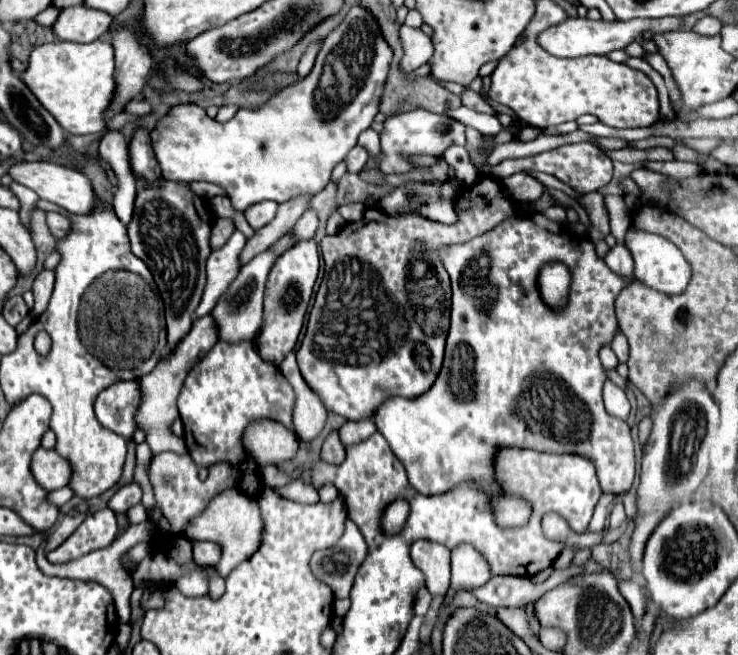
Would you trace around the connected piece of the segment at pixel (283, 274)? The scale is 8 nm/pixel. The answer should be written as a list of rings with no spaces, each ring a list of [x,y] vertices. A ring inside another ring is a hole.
[[[305,240],[293,246],[275,262],[267,280],[267,288],[265,288],[263,326],[257,334],[257,346],[261,350],[263,360],[279,366],[281,360],[295,348],[299,332],[303,328],[303,318],[305,318],[311,294],[313,294],[317,274],[319,274],[319,252],[313,240]]]

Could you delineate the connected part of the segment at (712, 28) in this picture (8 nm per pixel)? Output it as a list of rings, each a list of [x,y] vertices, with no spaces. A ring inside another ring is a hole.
[[[711,16],[701,18],[693,26],[693,32],[701,34],[701,36],[715,36],[715,34],[719,34],[719,30],[721,30],[721,20],[719,18],[711,18]]]

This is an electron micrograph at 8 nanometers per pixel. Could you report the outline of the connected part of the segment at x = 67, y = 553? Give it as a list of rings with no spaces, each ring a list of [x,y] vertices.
[[[105,508],[95,514],[89,514],[83,524],[53,552],[47,554],[49,562],[67,562],[75,560],[93,550],[105,548],[115,540],[117,520],[113,510]]]

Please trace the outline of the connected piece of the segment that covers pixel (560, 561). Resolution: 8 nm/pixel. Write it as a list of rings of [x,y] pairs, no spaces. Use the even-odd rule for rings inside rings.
[[[571,547],[565,548],[555,560],[553,565],[554,568],[557,568],[557,569],[567,568],[570,565],[574,557],[574,554],[575,554],[575,549]]]

